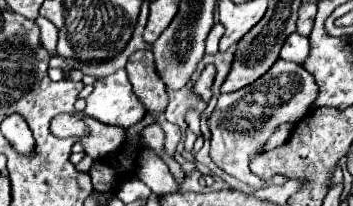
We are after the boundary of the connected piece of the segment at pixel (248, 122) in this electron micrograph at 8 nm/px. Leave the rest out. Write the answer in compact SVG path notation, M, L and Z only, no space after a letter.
M278 59L254 83L242 87L240 91L220 95L216 109L208 119L212 131L212 145L210 145L212 161L222 171L248 183L254 189L268 187L268 185L284 185L288 179L284 179L282 175L272 177L270 183L262 183L262 179L256 177L248 165L254 155L262 153L262 145L280 127L280 123L300 121L308 113L312 99L316 99L316 83L312 75L306 75L302 65L298 63Z

